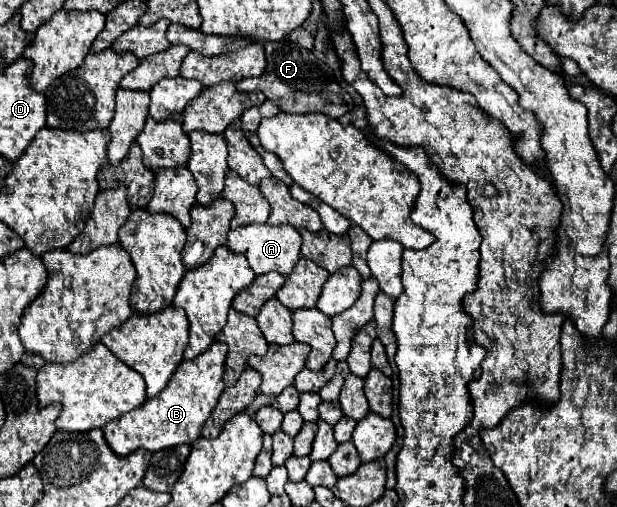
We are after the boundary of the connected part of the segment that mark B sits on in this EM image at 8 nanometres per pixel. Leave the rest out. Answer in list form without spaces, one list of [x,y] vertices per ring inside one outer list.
[[[214,341],[210,349],[198,355],[196,359],[182,361],[174,377],[170,379],[170,383],[160,395],[156,395],[154,399],[148,399],[136,411],[128,411],[122,417],[110,421],[102,429],[110,449],[116,455],[124,457],[136,449],[146,449],[154,453],[154,451],[176,447],[182,443],[194,443],[200,437],[202,425],[210,417],[218,397],[224,391],[224,381],[222,381],[224,357],[226,357],[226,347]]]

